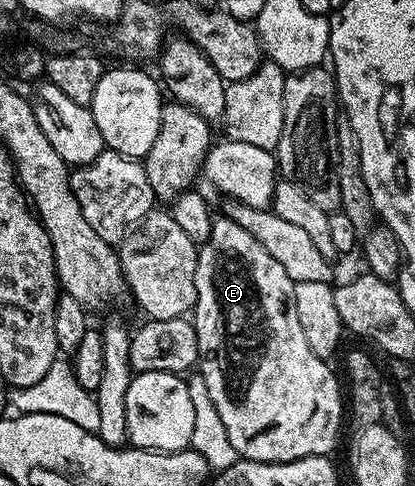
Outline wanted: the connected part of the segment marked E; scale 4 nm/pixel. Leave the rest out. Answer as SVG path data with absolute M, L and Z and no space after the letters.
M225 218L215 219L209 237L202 245L199 245L196 264L196 290L197 302L192 309L192 323L197 334L197 348L199 355L198 372L204 376L208 391L214 402L221 421L228 432L228 439L232 442L239 457L252 462L268 462L279 464L280 462L292 462L309 456L331 455L330 451L338 444L338 427L342 424L342 402L344 406L344 392L338 389L338 380L334 372L329 368L323 357L312 354L312 346L308 346L308 338L304 338L304 329L300 327L300 318L296 318L296 298L294 297L295 282L284 274L284 266L244 230L244 226L236 226L236 222Z

